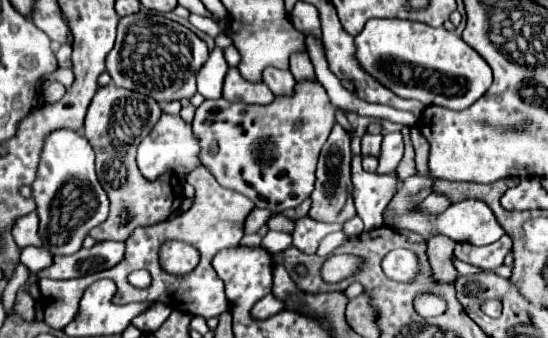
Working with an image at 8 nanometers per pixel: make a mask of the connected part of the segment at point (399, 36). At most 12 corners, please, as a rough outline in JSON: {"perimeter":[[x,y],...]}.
{"perimeter":[[371,18],[355,58],[401,98],[465,110],[489,64],[455,32]]}

